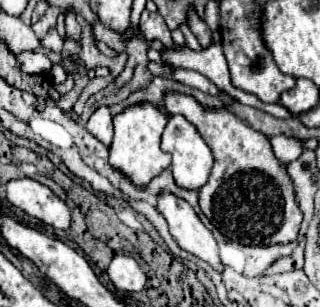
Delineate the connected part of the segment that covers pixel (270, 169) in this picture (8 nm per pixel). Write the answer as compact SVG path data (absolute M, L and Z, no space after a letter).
M168 90L162 104L168 114L186 116L214 154L210 178L200 188L200 208L210 222L224 236L240 244L276 244L296 240L302 212L294 200L292 178L288 172L282 172L268 138L258 130L252 130L230 110L208 108L190 94Z

